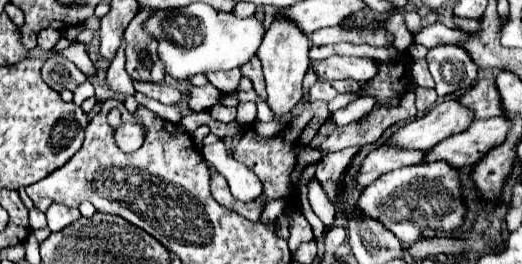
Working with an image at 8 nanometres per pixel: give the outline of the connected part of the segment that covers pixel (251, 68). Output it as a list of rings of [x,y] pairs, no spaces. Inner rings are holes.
[[[254,56],[248,64],[244,64],[242,66],[242,76],[248,76],[248,78],[252,78],[252,82],[254,82],[254,90],[262,96],[262,98],[266,98],[266,86],[264,86],[264,74],[262,74],[262,66],[260,66],[260,60]]]

